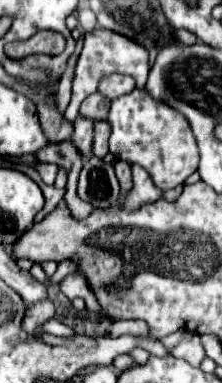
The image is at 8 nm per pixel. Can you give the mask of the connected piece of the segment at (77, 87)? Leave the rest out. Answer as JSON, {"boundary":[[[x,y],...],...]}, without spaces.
{"boundary":[[[95,28],[93,32],[85,34],[85,44],[83,44],[83,52],[79,56],[77,62],[77,74],[73,80],[73,96],[65,110],[65,118],[67,120],[75,120],[79,114],[80,106],[87,96],[95,93],[98,89],[100,80],[108,74],[131,74],[137,80],[137,88],[143,88],[147,82],[147,74],[149,74],[149,54],[143,46],[137,46],[133,40],[105,30],[105,28]]]}

